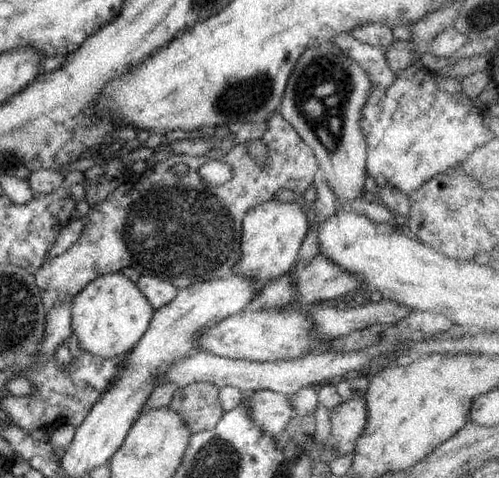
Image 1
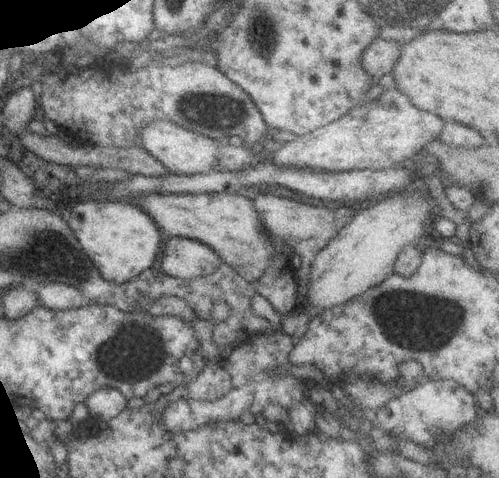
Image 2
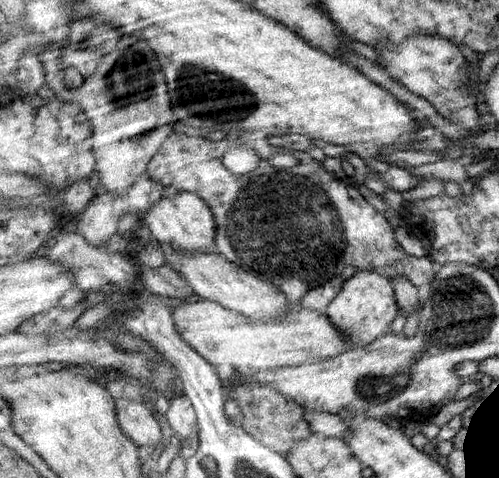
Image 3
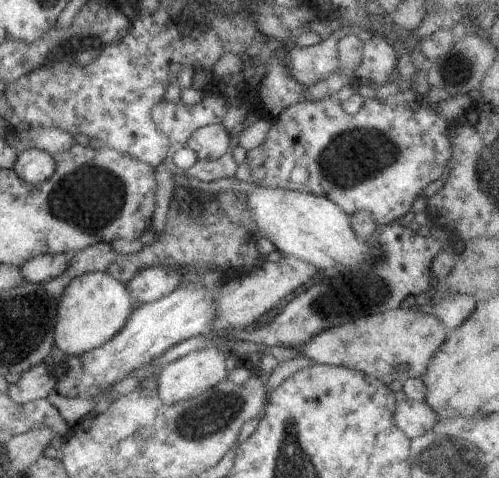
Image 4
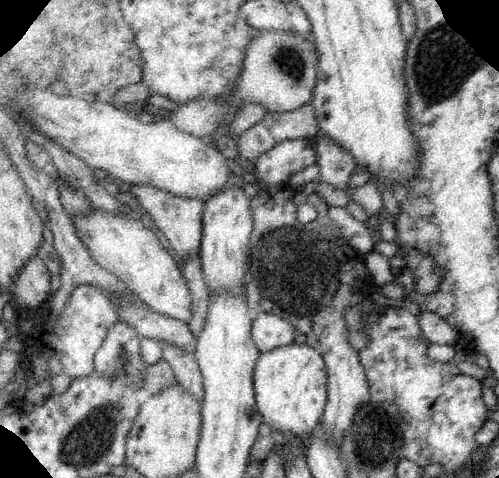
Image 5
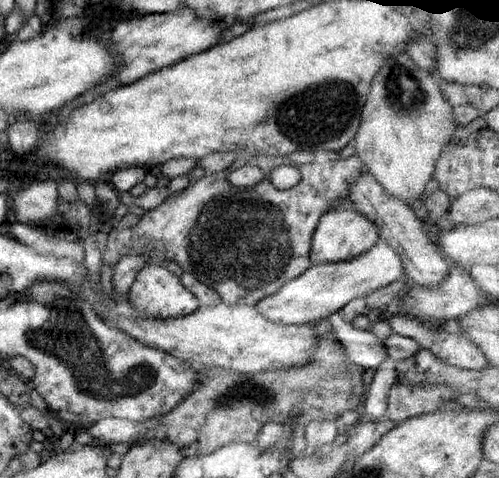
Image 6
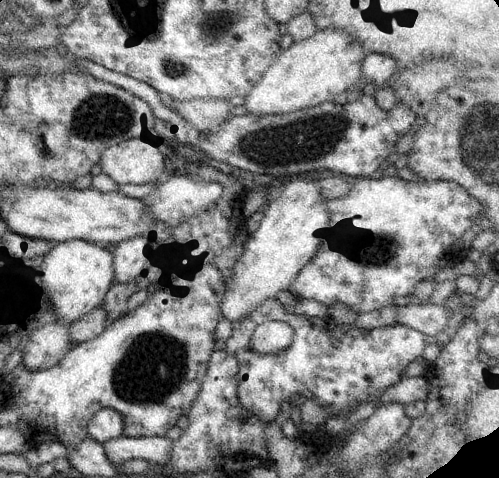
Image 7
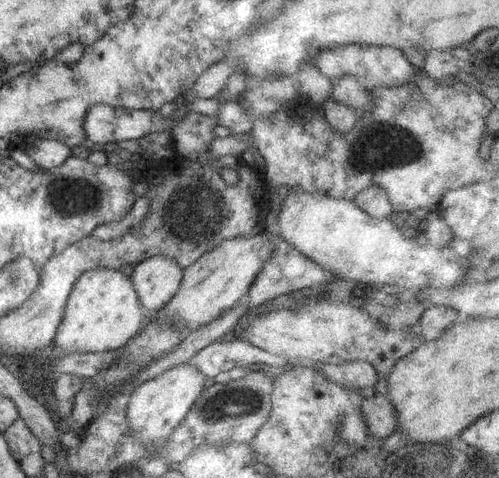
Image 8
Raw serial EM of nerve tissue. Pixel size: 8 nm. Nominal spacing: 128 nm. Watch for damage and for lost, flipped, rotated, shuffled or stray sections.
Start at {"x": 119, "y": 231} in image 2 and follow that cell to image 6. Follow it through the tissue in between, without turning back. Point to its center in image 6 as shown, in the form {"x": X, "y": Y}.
{"x": 156, "y": 293}

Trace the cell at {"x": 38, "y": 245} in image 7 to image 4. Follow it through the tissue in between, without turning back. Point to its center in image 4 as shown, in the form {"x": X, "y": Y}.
{"x": 35, "y": 385}

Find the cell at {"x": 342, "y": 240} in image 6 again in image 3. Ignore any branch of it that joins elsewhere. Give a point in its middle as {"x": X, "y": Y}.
{"x": 182, "y": 222}

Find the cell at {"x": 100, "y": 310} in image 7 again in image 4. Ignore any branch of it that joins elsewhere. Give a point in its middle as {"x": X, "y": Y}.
{"x": 41, "y": 270}

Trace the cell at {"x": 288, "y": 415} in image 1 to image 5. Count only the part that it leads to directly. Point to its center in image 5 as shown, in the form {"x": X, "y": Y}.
{"x": 119, "y": 351}

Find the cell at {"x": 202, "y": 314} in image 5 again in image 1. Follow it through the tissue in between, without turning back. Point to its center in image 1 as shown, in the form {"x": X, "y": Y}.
{"x": 276, "y": 294}

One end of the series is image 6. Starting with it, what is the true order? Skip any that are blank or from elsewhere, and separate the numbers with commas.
6, 3, 1, 5, 8, 2, 4, 7

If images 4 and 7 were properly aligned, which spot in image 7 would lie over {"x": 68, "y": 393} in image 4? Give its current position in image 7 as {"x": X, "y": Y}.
{"x": 21, "y": 218}

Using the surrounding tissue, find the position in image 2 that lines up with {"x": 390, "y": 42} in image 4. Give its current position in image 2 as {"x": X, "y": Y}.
{"x": 474, "y": 420}

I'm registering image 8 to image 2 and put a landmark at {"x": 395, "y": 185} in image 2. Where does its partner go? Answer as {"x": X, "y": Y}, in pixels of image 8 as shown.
{"x": 366, "y": 283}

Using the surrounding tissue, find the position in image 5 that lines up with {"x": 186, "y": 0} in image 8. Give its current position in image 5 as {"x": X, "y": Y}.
{"x": 451, "y": 120}

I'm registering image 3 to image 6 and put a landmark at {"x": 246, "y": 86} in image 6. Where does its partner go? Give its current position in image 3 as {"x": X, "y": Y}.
{"x": 292, "y": 82}

